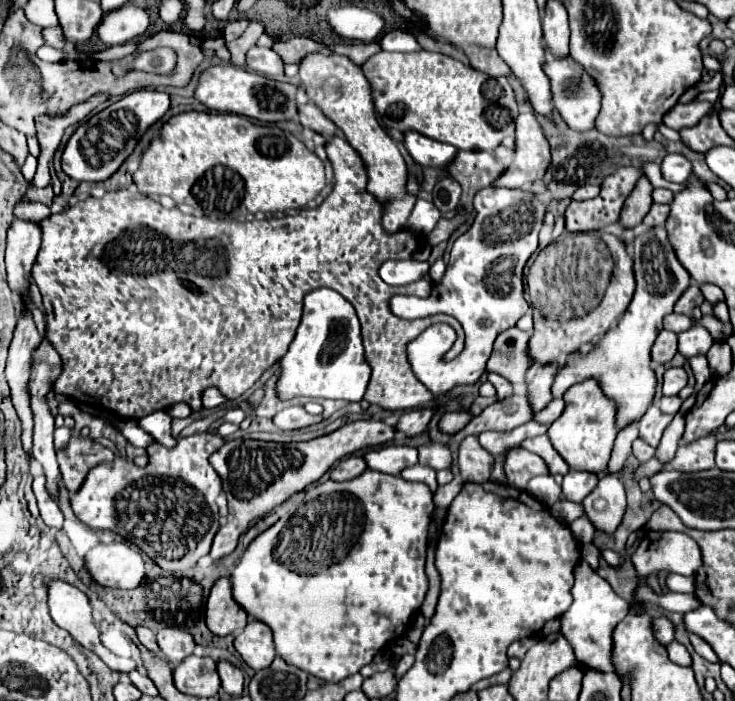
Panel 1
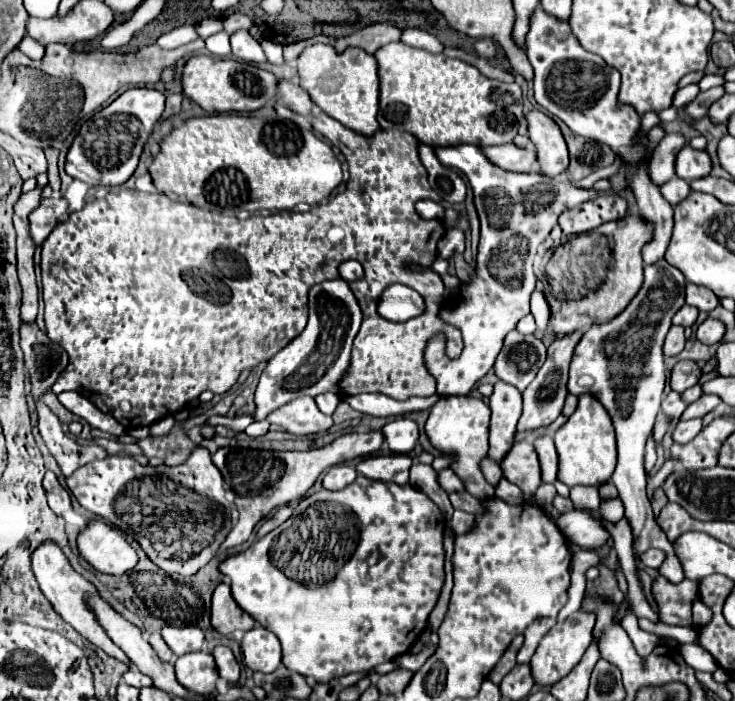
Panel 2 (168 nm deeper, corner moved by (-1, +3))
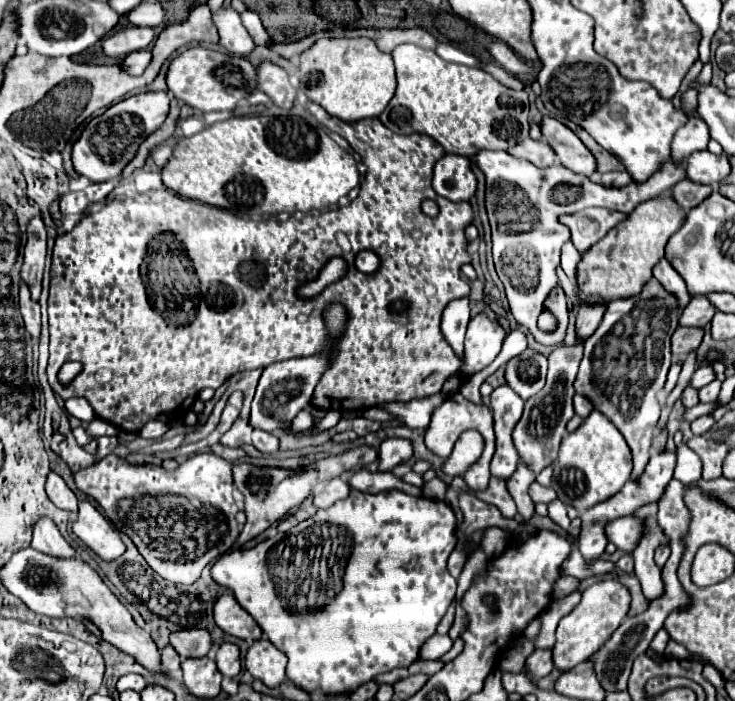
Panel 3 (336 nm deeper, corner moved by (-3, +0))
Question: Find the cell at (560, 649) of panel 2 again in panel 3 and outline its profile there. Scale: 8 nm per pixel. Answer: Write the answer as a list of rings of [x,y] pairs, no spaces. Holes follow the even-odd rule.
[[[604,579],[594,585],[590,585],[582,597],[594,597],[594,601],[580,601],[558,625],[556,629],[556,645],[552,649],[554,655],[554,667],[560,671],[568,671],[574,665],[586,661],[590,655],[594,655],[620,627],[622,619],[630,611],[630,591],[626,585],[622,585],[618,579]]]

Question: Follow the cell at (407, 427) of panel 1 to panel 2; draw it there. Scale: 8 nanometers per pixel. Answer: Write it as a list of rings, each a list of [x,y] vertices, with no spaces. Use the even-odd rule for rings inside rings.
[[[410,418],[392,420],[382,428],[382,432],[390,450],[396,454],[408,454],[418,442],[418,424]]]

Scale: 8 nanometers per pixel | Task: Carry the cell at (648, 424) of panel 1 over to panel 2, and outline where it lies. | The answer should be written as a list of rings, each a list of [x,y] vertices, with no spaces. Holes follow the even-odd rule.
[[[670,392],[662,400],[662,414],[670,420],[670,428],[674,428],[678,424],[684,410],[686,410],[686,404],[680,400],[680,394],[676,394],[676,392]]]

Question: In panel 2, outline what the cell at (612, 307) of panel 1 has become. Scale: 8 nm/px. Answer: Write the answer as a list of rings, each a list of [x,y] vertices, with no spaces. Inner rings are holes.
[[[626,216],[616,222],[606,222],[604,226],[598,228],[600,234],[604,234],[610,242],[612,250],[612,262],[608,268],[608,276],[604,284],[594,292],[588,294],[582,300],[576,302],[558,302],[552,296],[548,296],[548,306],[550,306],[550,330],[554,332],[556,338],[568,336],[576,330],[588,330],[594,324],[608,322],[616,318],[616,314],[624,312],[624,308],[630,304],[630,300],[636,296],[636,292],[642,286],[642,246],[650,240],[650,226],[644,224],[638,216]]]

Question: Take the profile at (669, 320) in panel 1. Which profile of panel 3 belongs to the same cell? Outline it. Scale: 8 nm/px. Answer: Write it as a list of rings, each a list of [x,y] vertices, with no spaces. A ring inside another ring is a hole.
[[[694,297],[690,305],[684,309],[680,317],[680,325],[690,325],[690,327],[704,327],[712,321],[716,313],[716,307],[706,299],[706,297]]]

